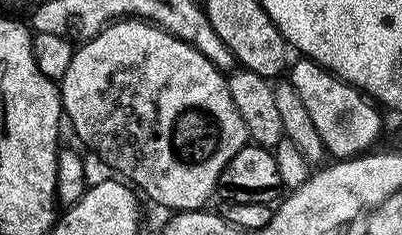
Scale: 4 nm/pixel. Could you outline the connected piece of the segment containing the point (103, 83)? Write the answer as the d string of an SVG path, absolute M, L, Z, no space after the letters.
M127 17L117 21L110 21L99 30L98 34L85 40L75 50L72 57L72 65L68 65L68 73L60 81L62 92L62 110L65 122L70 123L72 130L78 134L78 139L83 143L83 148L91 147L98 151L98 155L111 167L111 172L117 173L123 180L129 181L143 196L147 195L154 203L159 203L162 207L171 207L171 212L196 211L207 206L210 198L215 198L220 181L220 173L224 173L224 165L240 153L240 149L247 146L248 132L236 105L232 105L232 93L226 84L227 76L218 70L218 66L204 53L200 53L191 43L180 41L172 33L168 33L164 28L156 26L155 23L148 23L144 19Z

